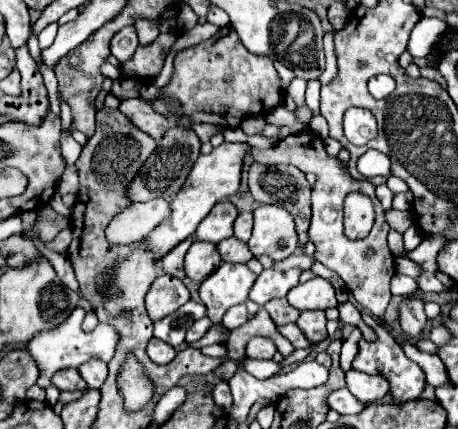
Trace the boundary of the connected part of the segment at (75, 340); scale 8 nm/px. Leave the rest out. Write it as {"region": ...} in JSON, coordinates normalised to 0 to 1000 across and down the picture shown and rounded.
{"region":[[[166,716],[153,732],[153,739],[148,739],[148,748],[140,748],[140,758],[127,758],[122,767],[109,767],[105,776],[87,776],[87,786],[79,786],[66,800],[57,800],[61,823],[74,832],[83,860],[87,860],[87,879],[83,879],[83,897],[87,902],[114,897],[114,874],[122,865],[170,860],[179,846],[197,841],[201,832],[218,837],[218,841],[231,841],[231,846],[245,837],[249,814],[253,814],[253,795],[258,795],[253,772],[245,762],[218,753],[205,772],[188,776],[179,767],[179,751],[186,734],[188,725],[181,718]]]}

